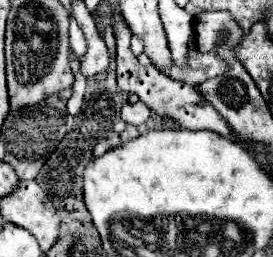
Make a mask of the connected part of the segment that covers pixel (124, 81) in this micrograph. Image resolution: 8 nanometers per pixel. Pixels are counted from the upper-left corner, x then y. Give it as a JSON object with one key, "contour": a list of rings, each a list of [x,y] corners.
{"contour":[[[114,19],[112,21],[114,27],[114,35],[116,35],[116,81],[118,87],[126,93],[136,93],[140,97],[142,103],[146,103],[156,115],[160,117],[170,117],[178,123],[178,127],[182,129],[208,129],[208,131],[216,131],[228,139],[236,137],[232,135],[232,129],[228,127],[228,123],[224,123],[224,119],[220,117],[220,113],[200,95],[200,91],[196,91],[194,85],[186,85],[182,81],[174,81],[170,77],[166,77],[164,73],[160,73],[154,67],[142,67],[136,59],[136,55],[130,49],[130,29],[124,23],[124,19]]]}

